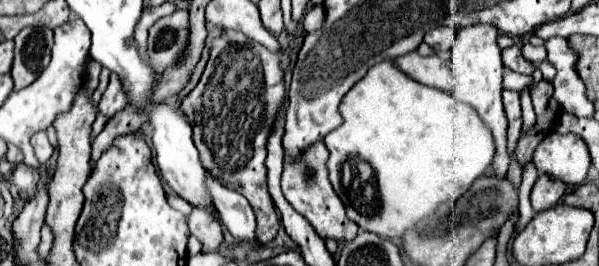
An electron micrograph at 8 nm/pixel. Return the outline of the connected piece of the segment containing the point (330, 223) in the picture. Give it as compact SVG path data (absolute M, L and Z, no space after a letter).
M323 140L311 144L295 160L287 158L287 154L285 154L281 188L283 188L283 194L285 194L287 202L311 222L311 226L315 228L315 232L321 238L333 238L333 240L345 240L347 242L347 240L353 240L357 236L359 226L355 222L347 220L347 216L345 216L343 202L339 200L339 196L335 194L335 190L329 182L327 158L329 158L329 152L327 152L327 146L323 144Z

